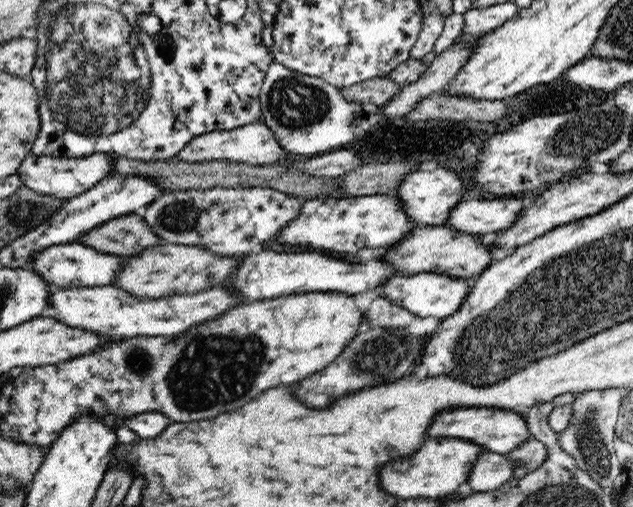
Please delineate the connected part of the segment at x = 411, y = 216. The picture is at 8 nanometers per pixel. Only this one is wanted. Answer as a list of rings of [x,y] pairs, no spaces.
[[[436,168],[430,172],[414,170],[406,173],[393,195],[400,198],[400,206],[406,218],[415,227],[443,226],[448,220],[452,205],[464,199],[464,189],[466,189],[466,183],[462,177],[458,177],[454,168]]]

